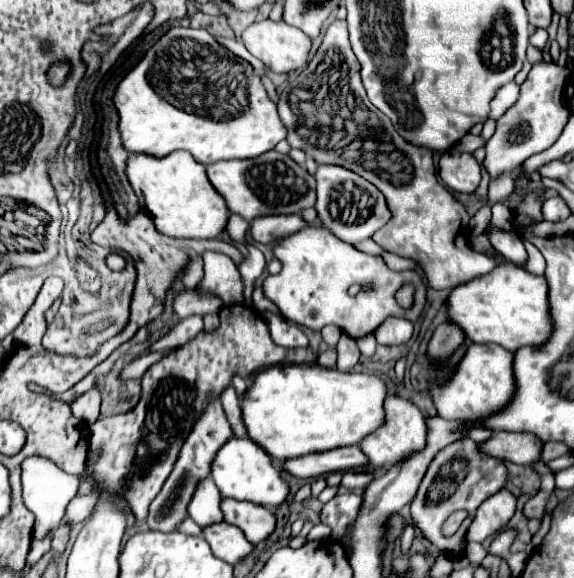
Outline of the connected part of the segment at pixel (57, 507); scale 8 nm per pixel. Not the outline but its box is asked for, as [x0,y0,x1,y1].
[21,457,79,539]

